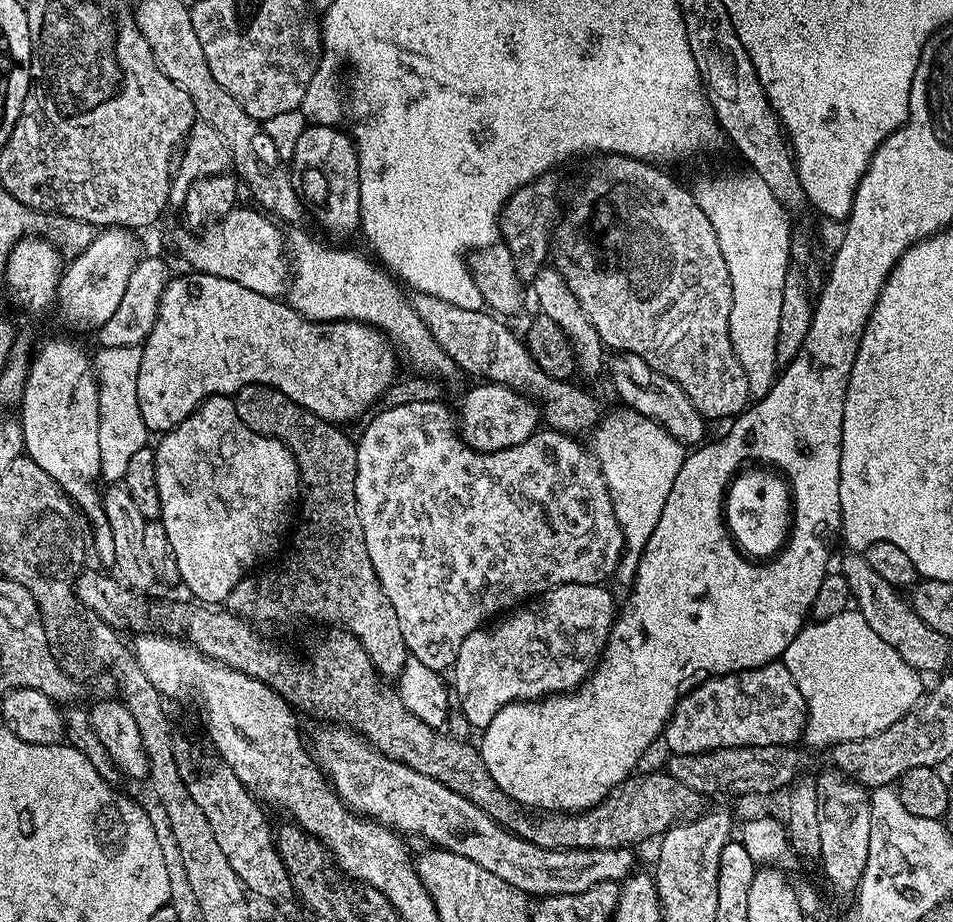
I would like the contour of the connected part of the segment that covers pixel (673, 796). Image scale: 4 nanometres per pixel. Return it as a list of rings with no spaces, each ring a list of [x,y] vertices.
[[[486,762],[483,764],[452,764],[452,786],[457,786],[457,792],[462,798],[468,799],[474,806],[480,807],[486,815],[496,824],[509,830],[512,835],[520,836],[526,842],[537,844],[539,848],[558,848],[567,850],[569,848],[628,848],[636,844],[639,840],[648,840],[651,836],[659,837],[668,831],[677,822],[695,820],[701,815],[700,796],[693,785],[685,782],[680,776],[667,776],[664,772],[652,772],[649,776],[644,776],[633,788],[625,787],[615,794],[609,795],[607,800],[600,801],[595,807],[587,809],[577,814],[544,814],[541,820],[536,821],[535,815],[529,814],[515,800],[510,799],[504,791],[494,782],[490,776],[490,770],[486,770]]]

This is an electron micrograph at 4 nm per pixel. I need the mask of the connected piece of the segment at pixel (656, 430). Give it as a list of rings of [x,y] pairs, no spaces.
[[[620,406],[617,412],[612,412],[607,416],[608,413],[599,421],[598,426],[592,428],[590,448],[594,453],[596,463],[600,465],[600,473],[608,484],[608,493],[614,505],[614,514],[624,526],[632,523],[646,523],[645,525],[647,525],[649,523],[648,515],[651,512],[651,519],[657,521],[662,517],[662,506],[666,506],[668,503],[670,490],[675,488],[678,472],[684,465],[685,445],[671,436],[662,425],[651,420],[649,416],[638,414],[627,406]]]

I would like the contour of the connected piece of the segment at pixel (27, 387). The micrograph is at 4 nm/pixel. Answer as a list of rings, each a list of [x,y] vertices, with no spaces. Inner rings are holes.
[[[52,342],[36,362],[32,362],[30,373],[27,375],[26,383],[23,385],[22,398],[24,398],[24,422],[22,429],[24,433],[24,452],[26,456],[36,463],[35,467],[41,472],[45,472],[55,484],[84,484],[84,480],[93,480],[92,472],[100,472],[100,451],[98,450],[98,440],[100,438],[100,394],[97,381],[94,379],[93,369],[84,361],[84,352],[79,348],[79,343]]]

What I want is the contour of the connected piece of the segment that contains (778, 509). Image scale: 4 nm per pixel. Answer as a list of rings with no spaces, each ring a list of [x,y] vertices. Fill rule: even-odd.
[[[737,479],[728,485],[727,503],[724,505],[724,525],[726,538],[730,538],[733,546],[753,558],[755,563],[765,563],[775,554],[785,552],[790,546],[790,539],[798,526],[798,493],[790,486],[776,488],[771,492],[764,488],[760,497],[755,500],[748,496],[748,484]]]

